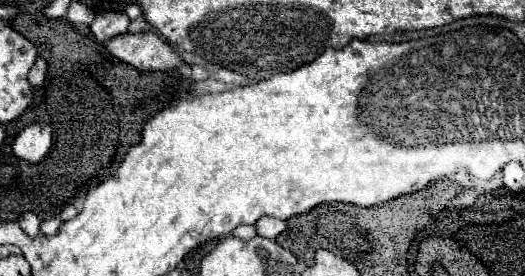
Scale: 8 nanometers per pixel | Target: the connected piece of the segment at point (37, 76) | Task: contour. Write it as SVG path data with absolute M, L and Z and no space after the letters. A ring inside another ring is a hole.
M38 59L36 65L30 69L28 81L30 81L34 87L38 87L38 85L44 83L44 79L46 79L46 61L44 61L44 59Z

